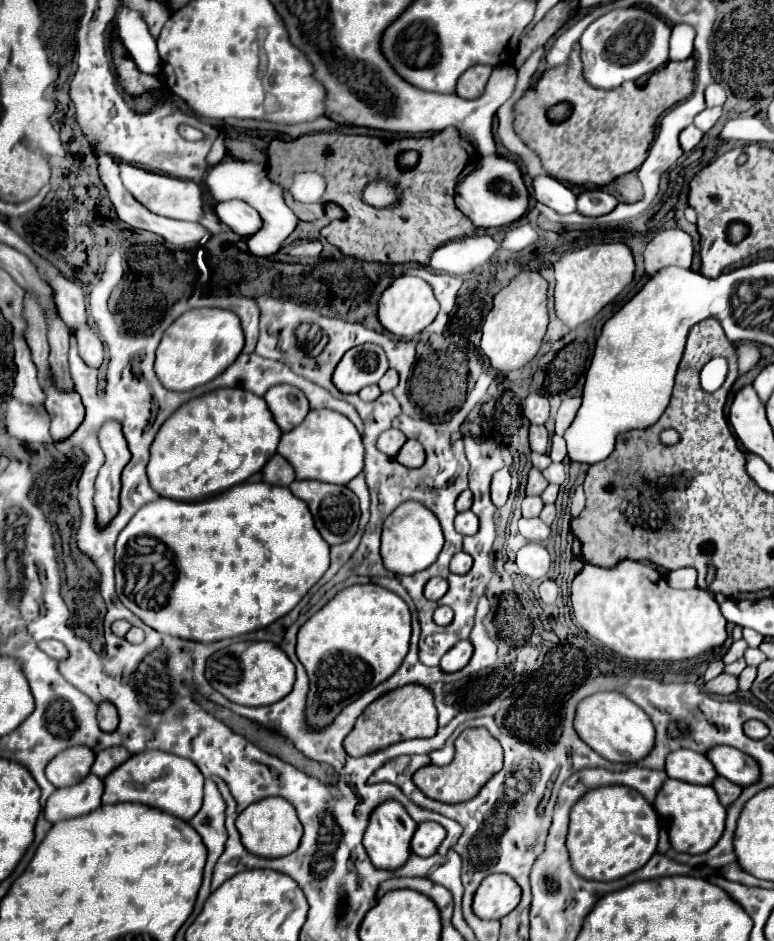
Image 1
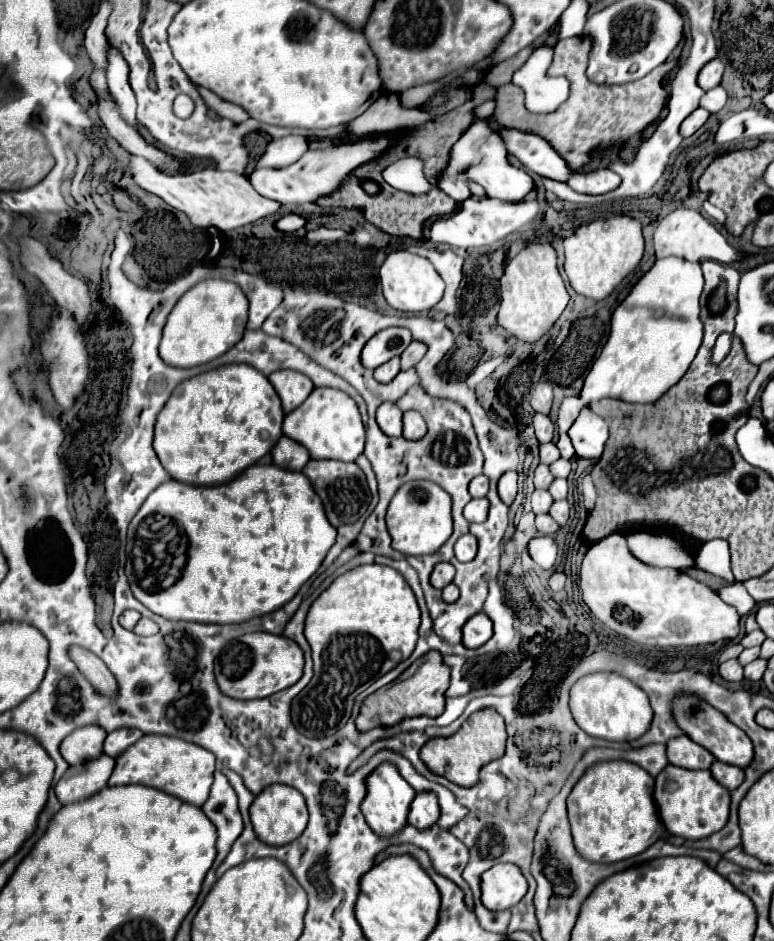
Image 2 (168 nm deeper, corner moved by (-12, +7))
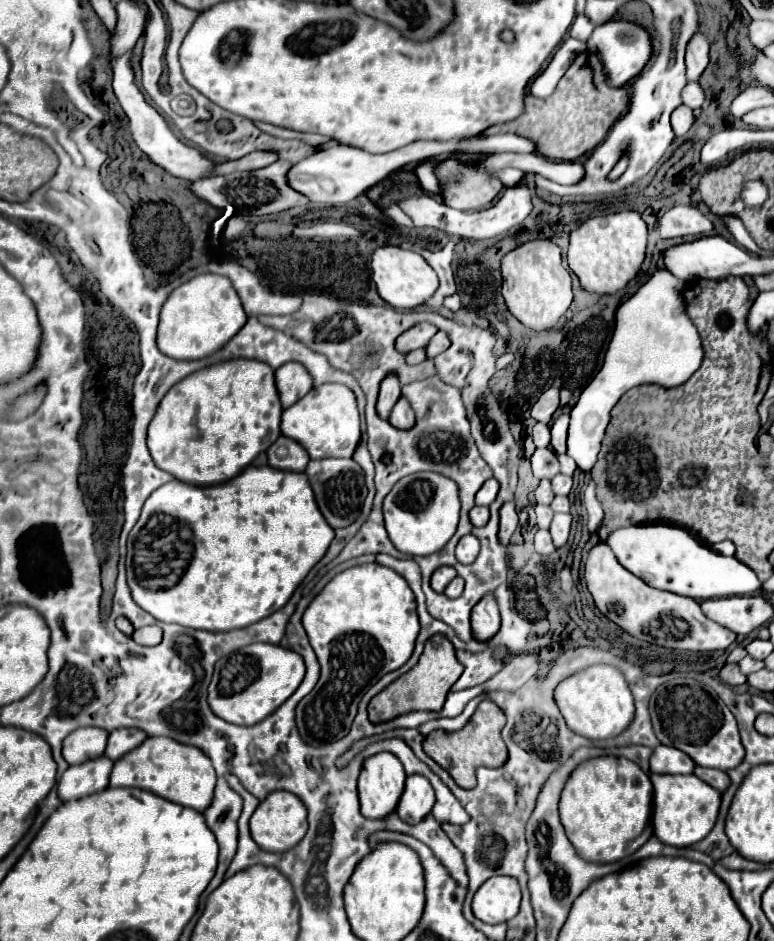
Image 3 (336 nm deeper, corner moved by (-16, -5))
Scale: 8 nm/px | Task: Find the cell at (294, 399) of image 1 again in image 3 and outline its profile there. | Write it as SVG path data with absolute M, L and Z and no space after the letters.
M284 363L276 369L276 387L282 407L290 407L312 389L312 377L302 363Z

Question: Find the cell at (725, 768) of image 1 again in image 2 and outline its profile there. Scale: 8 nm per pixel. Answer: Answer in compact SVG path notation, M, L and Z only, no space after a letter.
M680 697L676 701L676 723L680 723L680 727L684 727L686 735L696 741L698 745L706 747L708 751L712 751L712 755L728 765L736 765L740 769L746 769L752 759L754 759L754 747L752 741L748 739L748 735L744 731L740 731L736 725L728 723L728 719L724 719L724 715L720 715L720 711L716 711L714 707L708 707L708 703L696 703L696 699L684 699Z

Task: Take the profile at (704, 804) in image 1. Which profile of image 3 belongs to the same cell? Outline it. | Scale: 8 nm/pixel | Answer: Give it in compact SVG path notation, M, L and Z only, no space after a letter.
M650 775L654 785L652 799L652 833L666 845L688 847L704 839L716 823L716 815L720 809L720 791L708 787L696 775Z

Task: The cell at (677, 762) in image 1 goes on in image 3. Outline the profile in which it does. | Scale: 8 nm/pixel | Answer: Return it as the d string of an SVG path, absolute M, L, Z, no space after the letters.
M666 745L656 747L650 757L650 773L692 773L694 767L688 755Z

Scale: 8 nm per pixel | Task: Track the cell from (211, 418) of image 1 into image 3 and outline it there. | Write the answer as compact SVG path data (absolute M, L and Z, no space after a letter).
M238 357L238 359L228 359L228 361L222 361L222 363L216 363L216 365L210 365L210 367L204 367L200 371L194 371L190 373L186 379L178 381L176 387L172 387L164 399L160 401L160 407L156 409L150 425L148 425L148 449L150 449L150 455L154 459L154 463L172 473L176 479L184 481L184 483L190 483L190 485L218 485L218 483L224 483L226 479L232 479L232 475L238 475L246 465L250 465L254 461L254 457L262 451L266 451L278 437L280 437L280 415L282 415L282 405L280 405L280 397L278 397L278 389L274 385L274 369L264 363L264 361L256 361L256 359L244 359L244 357Z

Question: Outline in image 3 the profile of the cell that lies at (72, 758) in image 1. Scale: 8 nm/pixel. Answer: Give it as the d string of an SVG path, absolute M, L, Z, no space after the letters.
M80 727L72 731L64 739L62 755L70 765L84 763L88 759L96 759L100 753L104 753L108 741L108 731L100 727Z

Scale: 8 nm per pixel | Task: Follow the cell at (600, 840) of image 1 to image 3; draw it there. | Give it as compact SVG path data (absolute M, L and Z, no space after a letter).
M614 755L592 757L568 777L560 795L560 821L576 853L594 863L618 861L652 835L650 829L652 783L634 761Z

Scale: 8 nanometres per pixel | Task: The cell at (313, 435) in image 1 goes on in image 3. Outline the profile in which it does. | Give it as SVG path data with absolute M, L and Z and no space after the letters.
M324 383L312 387L300 401L282 411L282 435L296 439L310 455L310 459L352 457L360 441L360 417L354 393L340 383Z

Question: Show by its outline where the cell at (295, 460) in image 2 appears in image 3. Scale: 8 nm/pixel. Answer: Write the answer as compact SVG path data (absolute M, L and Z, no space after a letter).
M280 435L276 439L276 443L272 443L272 447L268 447L266 457L268 457L268 465L272 465L276 469L284 469L284 471L304 471L308 459L310 459L298 441L284 437L284 435Z

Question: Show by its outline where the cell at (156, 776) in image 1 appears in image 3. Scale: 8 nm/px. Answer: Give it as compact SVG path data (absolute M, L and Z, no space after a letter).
M148 737L140 747L128 751L128 755L122 755L120 761L114 763L110 775L112 787L138 787L200 813L208 807L208 803L212 803L214 783L216 773L204 751L166 737Z

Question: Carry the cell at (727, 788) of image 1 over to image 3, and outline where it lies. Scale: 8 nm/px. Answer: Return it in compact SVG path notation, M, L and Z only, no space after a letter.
M696 767L694 769L694 775L700 777L704 783L708 783L710 787L718 789L718 791L724 791L728 785L730 785L730 779L724 771L720 769L708 769L708 767Z

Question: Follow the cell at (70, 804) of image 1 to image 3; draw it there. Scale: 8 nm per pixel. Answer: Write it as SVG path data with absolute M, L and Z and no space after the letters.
M106 755L84 761L80 765L70 765L58 783L60 799L72 801L106 789L112 767L114 763Z

